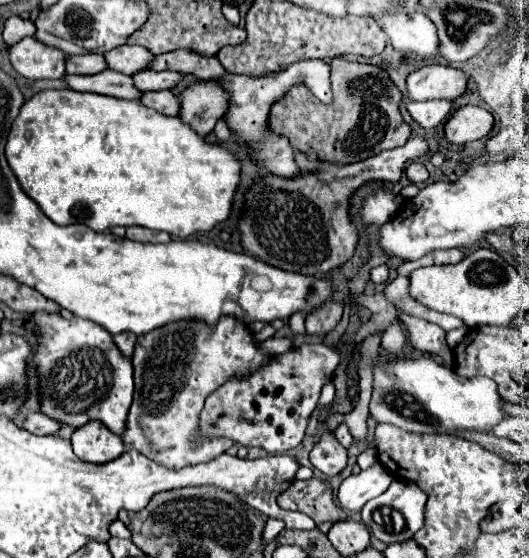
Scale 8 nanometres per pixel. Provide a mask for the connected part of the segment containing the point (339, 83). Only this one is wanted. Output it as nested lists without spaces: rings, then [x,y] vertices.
[[[334,59],[332,67],[332,91],[334,99],[326,107],[312,107],[312,95],[304,85],[294,87],[270,107],[270,127],[278,135],[286,135],[290,145],[306,155],[316,155],[322,161],[356,163],[378,155],[384,149],[404,145],[410,137],[410,127],[402,123],[398,105],[400,91],[392,85],[388,75],[374,65],[350,63]]]

